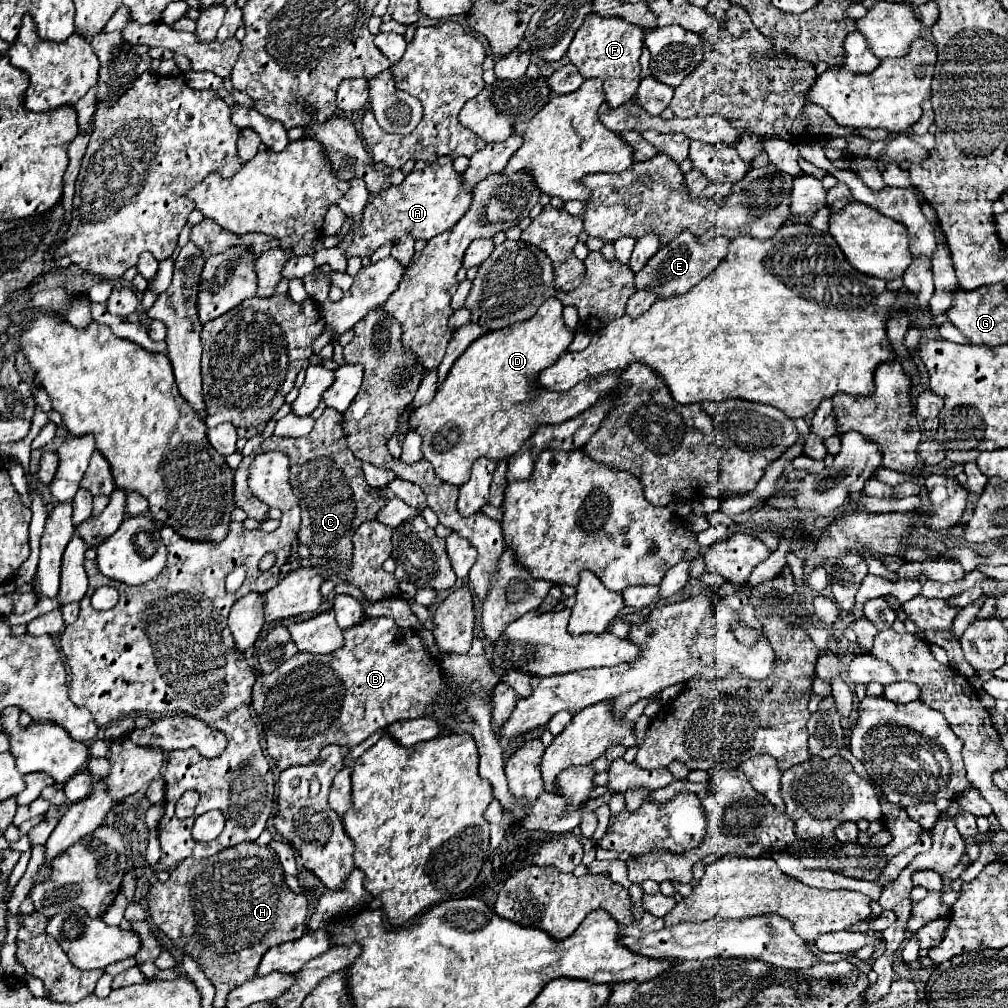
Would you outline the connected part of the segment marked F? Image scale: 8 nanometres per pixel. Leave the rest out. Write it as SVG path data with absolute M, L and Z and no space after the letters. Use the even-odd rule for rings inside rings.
M588 15L582 27L576 31L566 55L572 65L578 67L584 77L598 77L604 81L604 95L610 107L620 107L636 95L640 83L640 55L642 55L644 31L624 19Z

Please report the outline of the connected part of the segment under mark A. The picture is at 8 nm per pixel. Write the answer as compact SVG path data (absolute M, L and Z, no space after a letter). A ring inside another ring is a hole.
M442 157L436 163L426 165L422 171L408 173L402 185L390 185L370 199L362 213L362 225L356 229L346 257L372 257L380 245L396 243L404 235L428 241L454 227L458 219L468 211L470 203L472 191L466 191L462 173L454 171L450 157Z

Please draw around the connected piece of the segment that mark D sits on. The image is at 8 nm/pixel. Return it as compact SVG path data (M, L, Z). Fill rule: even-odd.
M550 297L528 321L478 337L452 365L436 397L414 411L410 429L422 435L424 459L432 463L438 479L460 487L470 479L470 467L478 457L508 459L538 425L562 423L614 391L622 371L600 375L592 381L584 379L560 395L538 385L538 373L556 363L574 339L574 331L562 319L562 309L562 303Z

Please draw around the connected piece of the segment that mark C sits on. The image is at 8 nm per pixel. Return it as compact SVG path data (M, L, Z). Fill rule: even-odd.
M324 409L322 417L316 419L314 429L306 437L276 437L264 441L262 451L280 451L288 455L290 459L290 485L294 495L300 499L302 509L302 527L300 527L300 543L306 545L314 557L328 557L338 559L344 563L350 563L352 559L352 535L356 527L360 527L364 521L374 519L378 509L386 503L386 499L380 499L366 483L362 473L362 463L354 459L352 451L346 445L346 437L342 431L342 415L334 409Z

